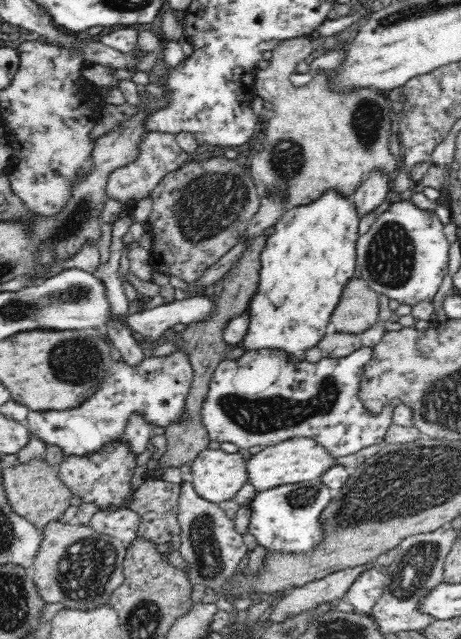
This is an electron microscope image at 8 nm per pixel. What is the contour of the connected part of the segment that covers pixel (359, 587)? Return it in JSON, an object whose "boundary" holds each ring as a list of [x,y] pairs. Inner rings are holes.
{"boundary":[[[377,567],[371,568],[351,584],[344,598],[356,612],[370,615],[384,593],[385,579],[385,573],[380,573]]]}

